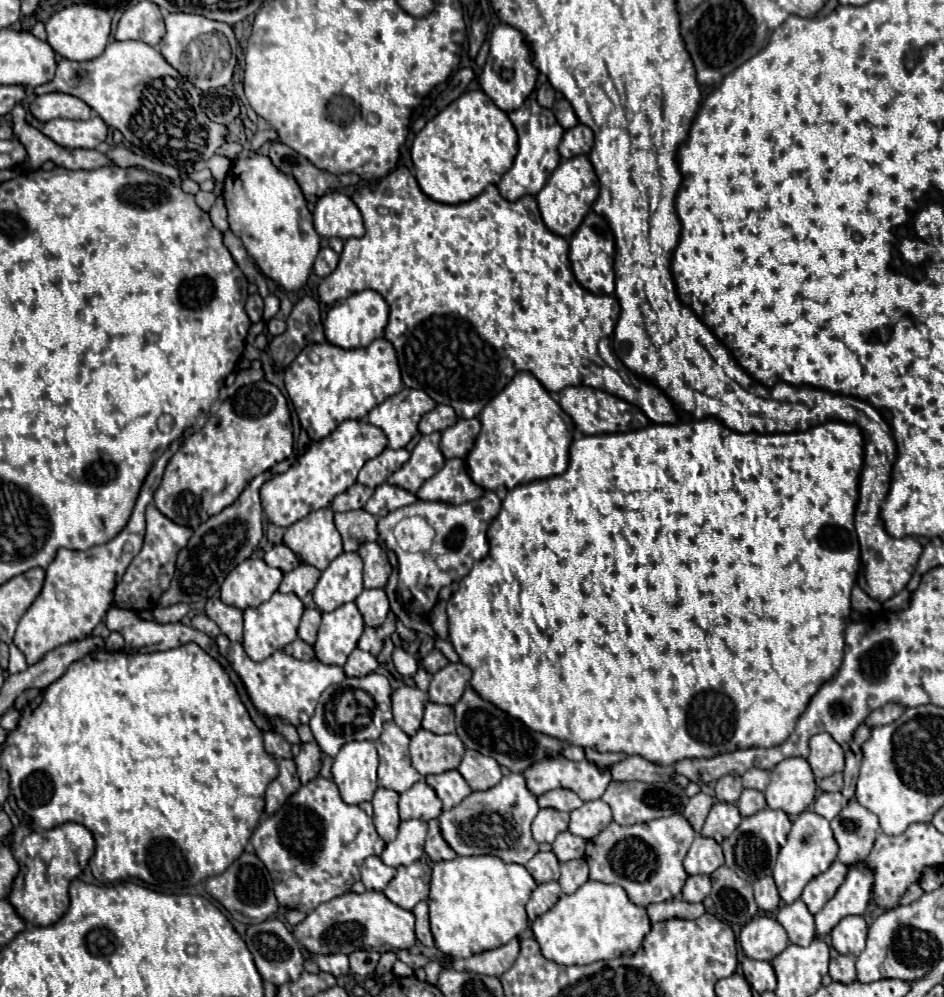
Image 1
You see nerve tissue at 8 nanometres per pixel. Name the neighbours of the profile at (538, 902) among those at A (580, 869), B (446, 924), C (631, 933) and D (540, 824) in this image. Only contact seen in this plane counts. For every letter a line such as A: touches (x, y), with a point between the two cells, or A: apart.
A: touches (560, 886)
B: touches (527, 902)
C: touches (549, 910)
D: apart

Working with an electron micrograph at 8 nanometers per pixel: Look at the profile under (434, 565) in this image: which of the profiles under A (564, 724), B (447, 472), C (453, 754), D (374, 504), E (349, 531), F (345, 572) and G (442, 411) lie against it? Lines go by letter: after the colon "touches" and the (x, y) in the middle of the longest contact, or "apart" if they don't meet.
A: touches (487, 543)
B: touches (451, 503)
C: apart
D: touches (397, 508)
E: touches (377, 528)
F: apart
G: apart

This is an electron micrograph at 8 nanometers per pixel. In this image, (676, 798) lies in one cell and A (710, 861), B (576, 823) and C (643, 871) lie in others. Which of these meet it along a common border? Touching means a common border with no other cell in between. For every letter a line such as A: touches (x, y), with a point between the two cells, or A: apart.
A: apart
B: touches (609, 807)
C: touches (646, 822)

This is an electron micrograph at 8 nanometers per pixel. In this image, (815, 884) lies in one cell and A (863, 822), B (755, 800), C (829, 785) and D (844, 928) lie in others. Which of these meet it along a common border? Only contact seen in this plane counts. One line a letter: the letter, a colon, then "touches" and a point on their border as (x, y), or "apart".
A: touches (842, 862)
B: apart
C: apart
D: apart

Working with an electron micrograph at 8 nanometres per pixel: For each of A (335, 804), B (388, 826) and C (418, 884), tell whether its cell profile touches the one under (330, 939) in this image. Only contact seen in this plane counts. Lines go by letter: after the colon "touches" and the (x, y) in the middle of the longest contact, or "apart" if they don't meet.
A: touches (329, 900)
B: apart
C: touches (395, 903)

